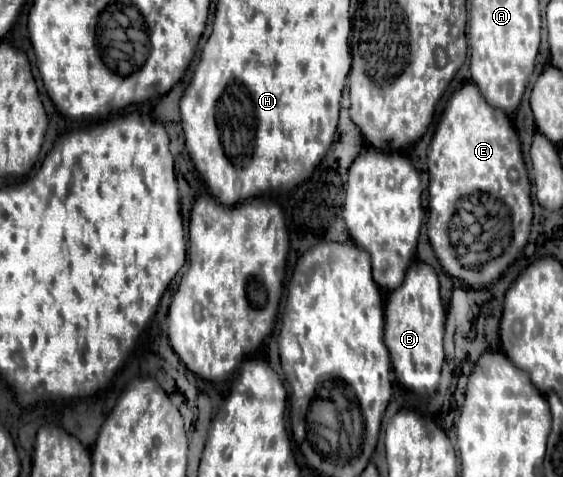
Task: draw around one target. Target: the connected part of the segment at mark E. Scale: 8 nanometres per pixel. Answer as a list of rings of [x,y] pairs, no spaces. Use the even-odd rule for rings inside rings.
[[[465,83],[461,91],[451,95],[445,113],[439,119],[437,131],[431,139],[427,165],[429,165],[427,233],[433,253],[449,277],[459,279],[469,289],[487,287],[489,283],[499,279],[503,271],[517,259],[517,255],[527,245],[527,237],[531,229],[531,219],[533,219],[533,207],[529,199],[531,185],[529,185],[519,137],[507,115],[501,109],[491,107],[473,83]],[[473,193],[487,193],[489,197],[499,199],[501,201],[499,205],[507,203],[509,205],[507,213],[511,213],[511,241],[507,241],[507,245],[503,245],[501,249],[503,253],[507,251],[507,257],[503,257],[505,261],[491,261],[491,265],[485,263],[481,271],[471,271],[459,263],[449,233],[451,231],[449,221],[457,211],[457,201]]]

